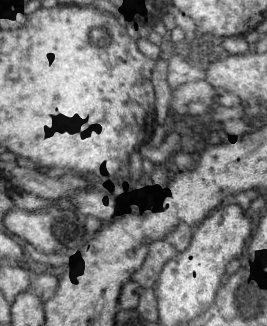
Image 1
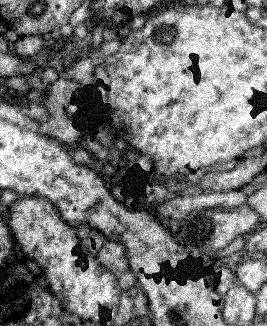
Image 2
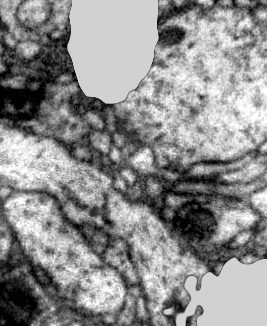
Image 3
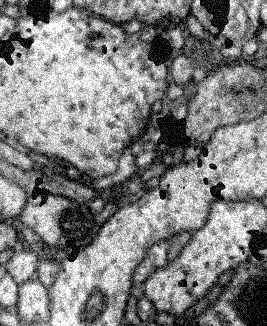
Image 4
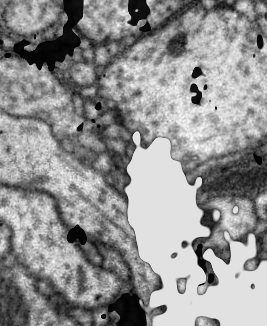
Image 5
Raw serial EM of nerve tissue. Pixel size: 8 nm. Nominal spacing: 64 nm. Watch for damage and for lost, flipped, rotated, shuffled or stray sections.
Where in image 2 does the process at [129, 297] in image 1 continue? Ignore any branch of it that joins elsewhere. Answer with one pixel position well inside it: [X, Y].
[140, 310]

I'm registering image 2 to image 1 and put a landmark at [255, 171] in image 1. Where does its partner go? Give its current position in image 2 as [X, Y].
[15, 170]

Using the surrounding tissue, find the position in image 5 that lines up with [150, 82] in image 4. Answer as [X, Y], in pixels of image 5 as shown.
[115, 86]

